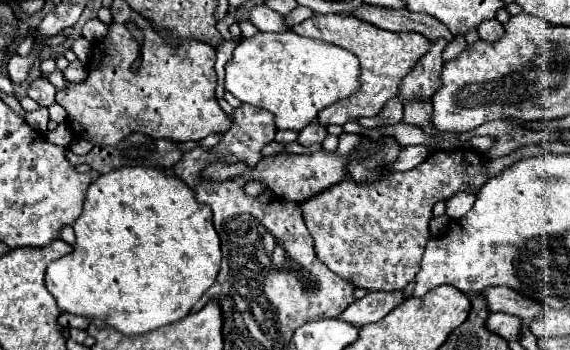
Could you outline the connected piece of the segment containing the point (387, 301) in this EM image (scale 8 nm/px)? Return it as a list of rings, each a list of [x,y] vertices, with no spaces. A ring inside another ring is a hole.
[[[367,292],[365,298],[355,300],[351,308],[347,308],[347,312],[343,312],[339,318],[361,328],[365,324],[385,318],[387,312],[395,310],[403,300],[403,292]]]

